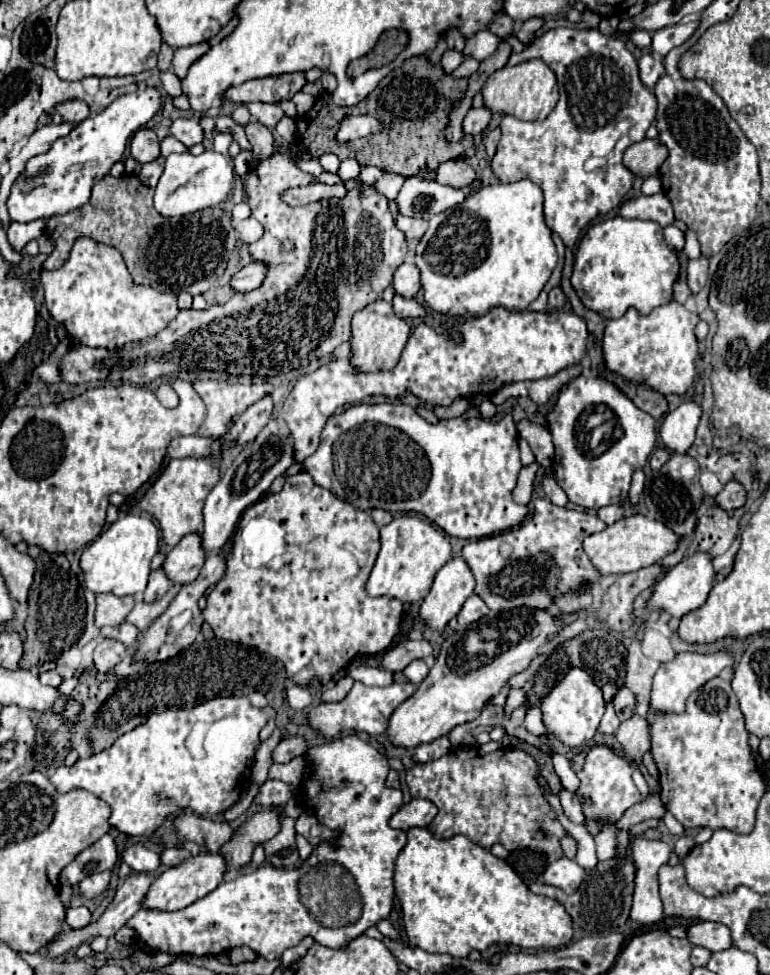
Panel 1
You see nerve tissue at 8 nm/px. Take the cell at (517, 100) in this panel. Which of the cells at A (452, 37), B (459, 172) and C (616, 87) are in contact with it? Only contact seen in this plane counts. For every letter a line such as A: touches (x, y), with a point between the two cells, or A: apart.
A: apart
B: apart
C: touches (557, 87)

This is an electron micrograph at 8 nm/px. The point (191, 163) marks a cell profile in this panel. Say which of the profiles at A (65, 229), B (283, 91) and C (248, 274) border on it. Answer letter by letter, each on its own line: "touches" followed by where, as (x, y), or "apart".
A: touches (178, 216)
B: apart
C: apart

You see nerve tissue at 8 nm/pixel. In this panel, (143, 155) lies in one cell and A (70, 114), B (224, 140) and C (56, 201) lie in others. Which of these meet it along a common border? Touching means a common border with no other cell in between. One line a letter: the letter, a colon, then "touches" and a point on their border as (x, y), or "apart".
A: apart
B: apart
C: touches (135, 132)

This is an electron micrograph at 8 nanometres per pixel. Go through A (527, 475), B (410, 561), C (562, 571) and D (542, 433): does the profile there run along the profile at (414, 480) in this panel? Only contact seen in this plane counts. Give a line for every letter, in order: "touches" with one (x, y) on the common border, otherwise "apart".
A: touches (513, 490)
B: touches (428, 520)
C: touches (501, 531)
D: touches (517, 430)

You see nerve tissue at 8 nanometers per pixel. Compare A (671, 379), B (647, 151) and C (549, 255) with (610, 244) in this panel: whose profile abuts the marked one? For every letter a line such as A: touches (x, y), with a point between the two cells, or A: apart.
A: touches (638, 311)
B: apart
C: apart

